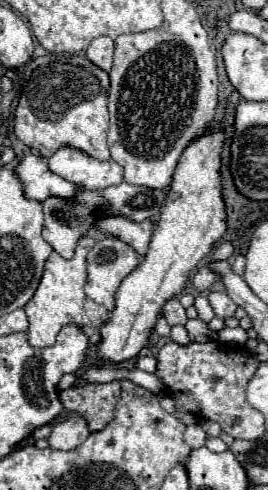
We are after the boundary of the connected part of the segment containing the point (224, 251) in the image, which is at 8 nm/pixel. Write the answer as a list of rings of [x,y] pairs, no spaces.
[[[222,243],[212,251],[212,259],[214,261],[228,261],[232,253],[234,253],[234,247],[230,243]]]

